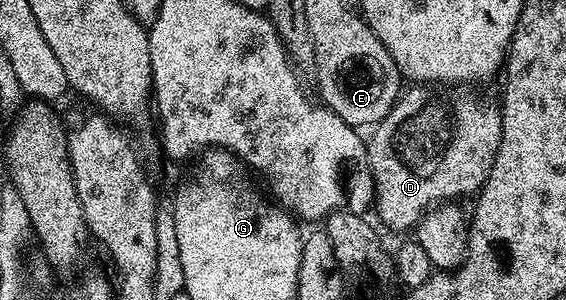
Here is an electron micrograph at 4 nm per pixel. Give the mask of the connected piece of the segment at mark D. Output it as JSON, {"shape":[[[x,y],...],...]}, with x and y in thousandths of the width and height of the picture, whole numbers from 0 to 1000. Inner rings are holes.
{"shape":[[[730,277],[721,287],[710,307],[708,320],[701,327],[700,337],[694,340],[694,363],[687,373],[677,400],[666,413],[666,420],[657,433],[659,460],[654,453],[648,470],[648,493],[652,500],[652,567],[655,570],[655,583],[659,587],[659,653],[663,660],[663,710],[666,697],[666,710],[675,723],[677,733],[682,737],[684,747],[689,750],[694,763],[723,763],[728,767],[731,757],[739,750],[744,737],[744,723],[754,700],[763,697],[767,683],[774,677],[793,677],[802,663],[814,663],[807,657],[822,657],[830,643],[830,650],[841,647],[845,633],[848,633],[850,620],[857,613],[857,587],[864,580],[864,563],[871,553],[871,520],[878,513],[882,503],[882,477],[885,473],[885,370],[876,333],[862,337],[860,327],[850,323],[843,327],[839,313],[834,310],[830,287],[827,280],[818,283],[788,283],[784,277]]]}

